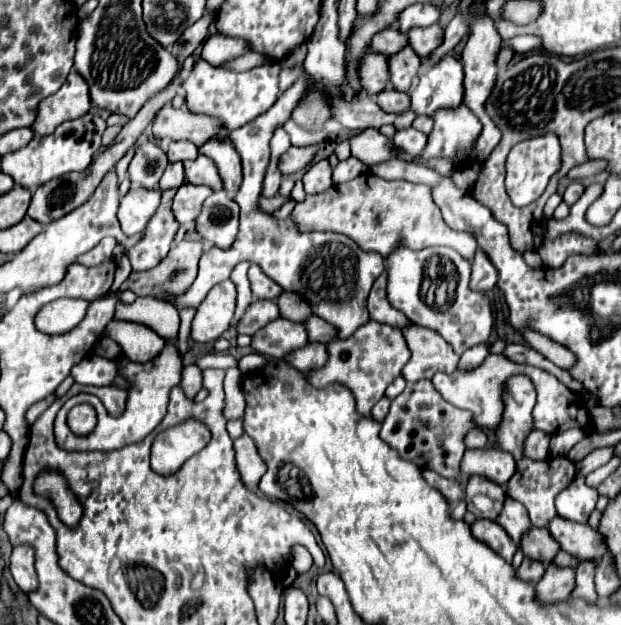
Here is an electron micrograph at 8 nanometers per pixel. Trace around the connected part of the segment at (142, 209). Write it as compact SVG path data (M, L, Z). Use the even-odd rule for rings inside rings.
M129 189L129 193L119 203L119 223L125 235L135 235L145 229L149 219L155 215L161 203L159 189Z

